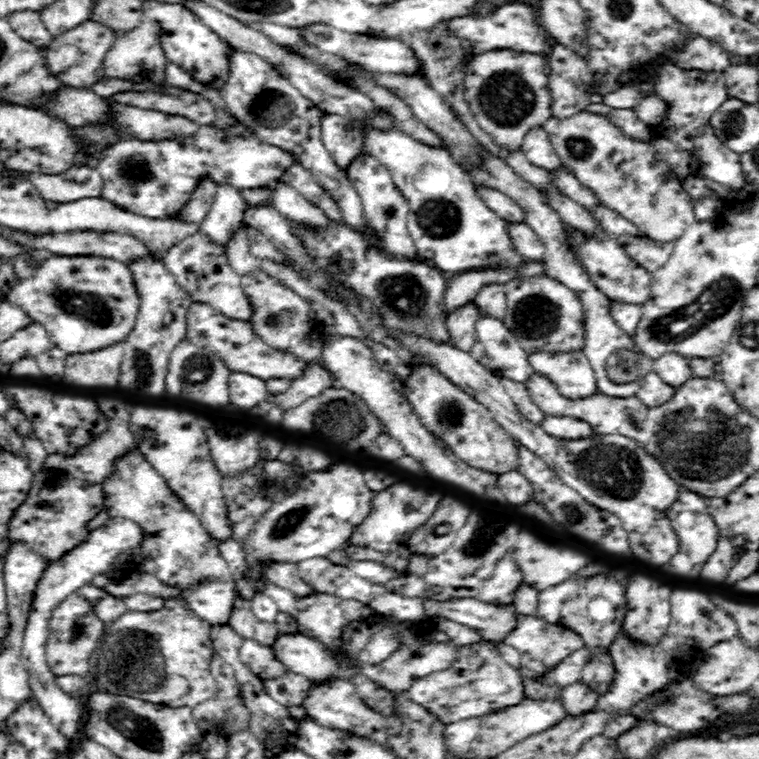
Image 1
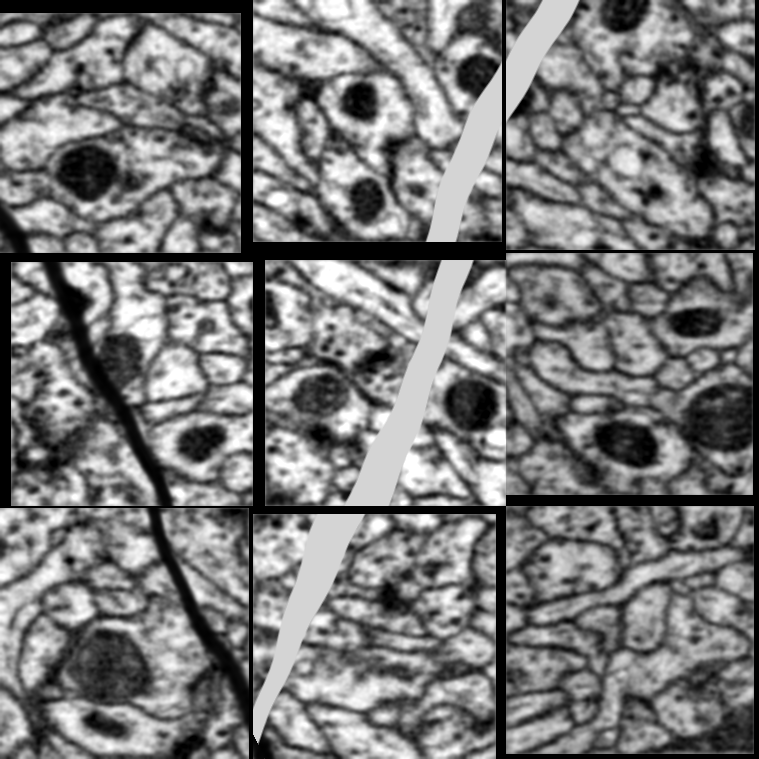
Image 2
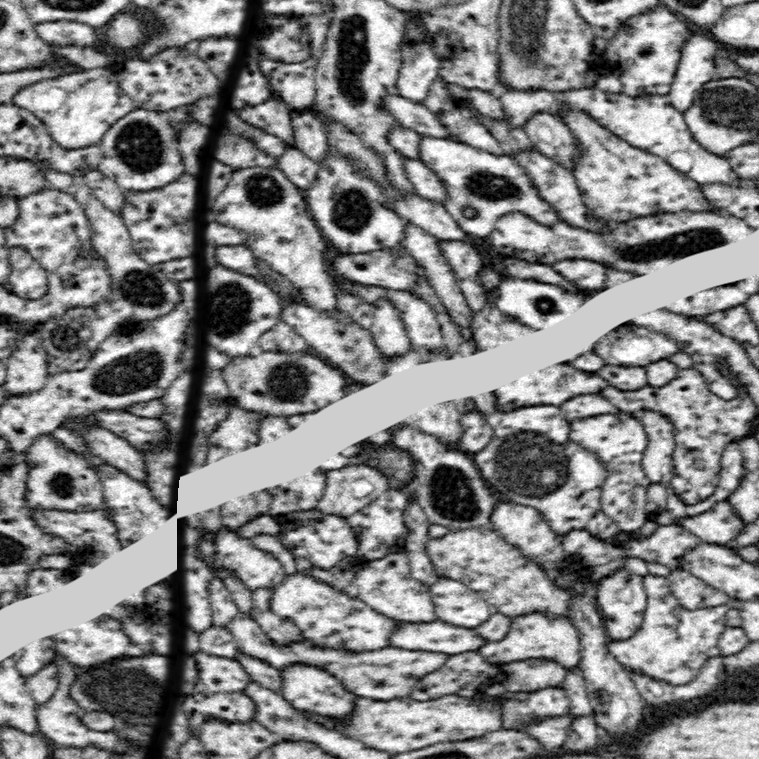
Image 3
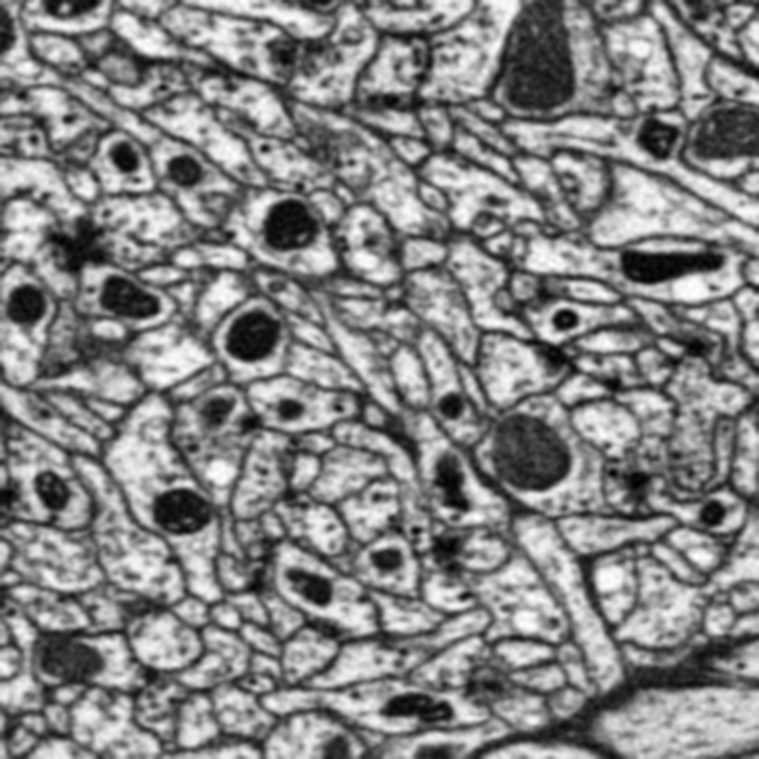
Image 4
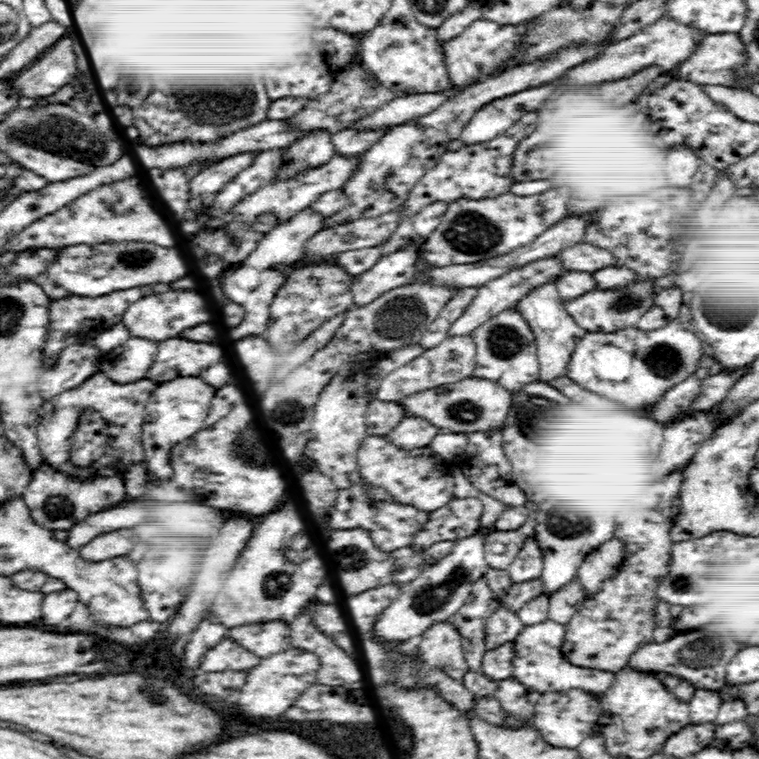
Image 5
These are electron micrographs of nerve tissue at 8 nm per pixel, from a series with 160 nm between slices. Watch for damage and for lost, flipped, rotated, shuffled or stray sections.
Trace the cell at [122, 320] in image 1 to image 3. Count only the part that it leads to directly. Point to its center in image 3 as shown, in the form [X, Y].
[51, 225]

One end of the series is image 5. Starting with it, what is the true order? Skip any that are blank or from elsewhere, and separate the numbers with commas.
5, 4, 3, 2, 1

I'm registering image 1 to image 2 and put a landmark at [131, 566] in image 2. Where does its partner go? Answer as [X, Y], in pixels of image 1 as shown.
[152, 564]

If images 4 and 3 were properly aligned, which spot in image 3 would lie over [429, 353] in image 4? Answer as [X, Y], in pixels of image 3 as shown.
[407, 332]

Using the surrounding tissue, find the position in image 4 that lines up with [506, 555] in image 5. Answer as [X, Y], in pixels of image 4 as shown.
[242, 551]

